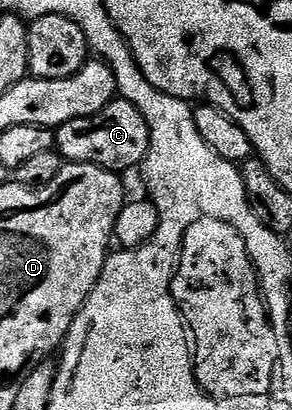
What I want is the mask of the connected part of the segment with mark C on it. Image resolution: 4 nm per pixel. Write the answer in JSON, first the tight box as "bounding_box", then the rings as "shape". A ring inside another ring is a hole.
{"bounding_box":[54,97,150,172],"shape":[[[115,97],[100,112],[92,116],[80,116],[76,120],[68,120],[68,124],[57,127],[54,145],[66,162],[80,164],[96,164],[105,170],[123,172],[133,166],[141,167],[146,161],[148,144],[150,143],[150,129],[146,118],[140,116],[136,104]]]}

